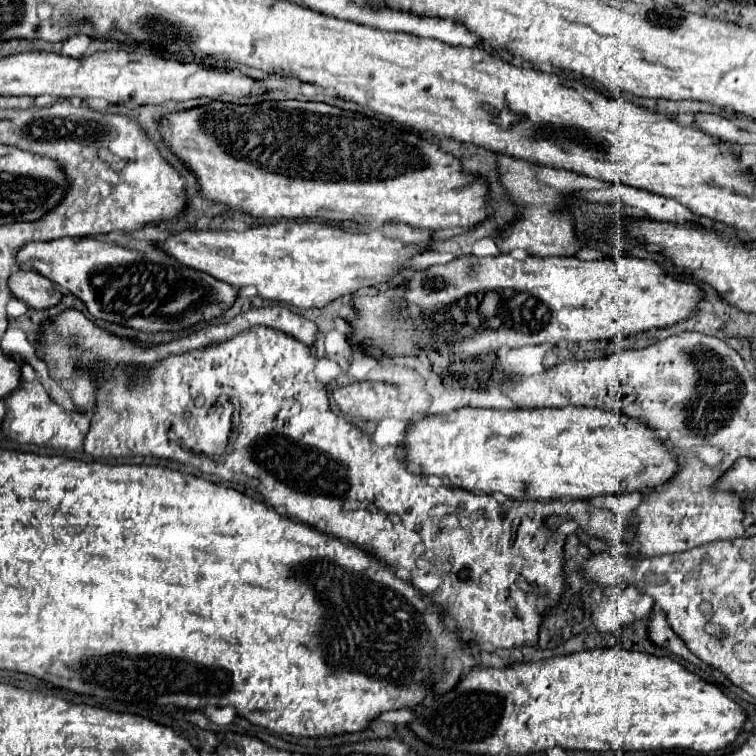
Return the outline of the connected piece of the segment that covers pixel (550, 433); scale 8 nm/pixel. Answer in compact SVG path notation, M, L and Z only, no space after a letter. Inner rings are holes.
M458 408L438 416L426 416L412 424L406 434L406 462L424 468L424 476L448 476L452 486L502 494L512 500L584 500L608 494L628 494L654 490L678 472L678 460L656 432L642 420L600 408Z

